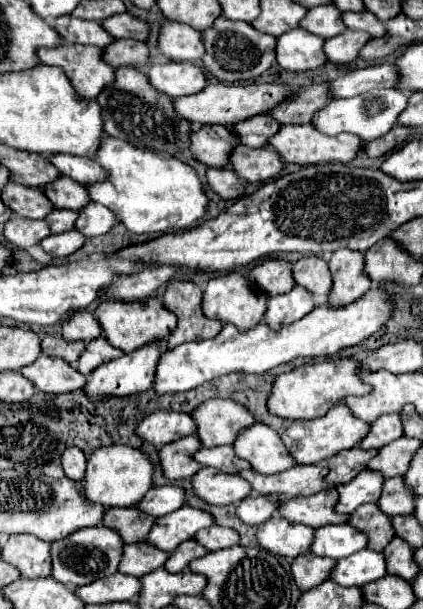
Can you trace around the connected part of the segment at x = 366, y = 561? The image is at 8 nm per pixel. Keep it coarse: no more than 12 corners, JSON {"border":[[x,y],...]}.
{"border":[[384,553],[340,559],[330,579],[364,587],[386,575]]}

